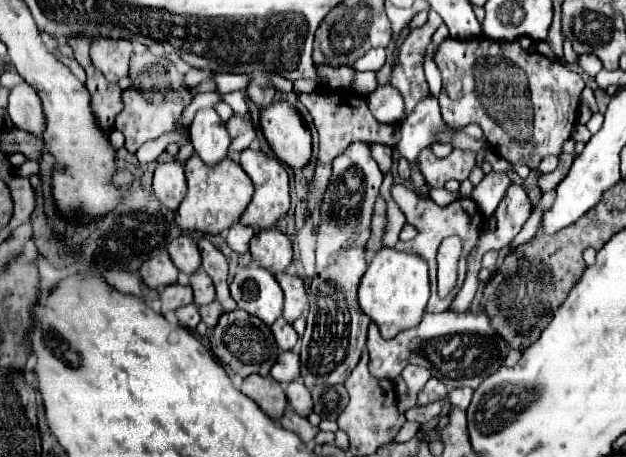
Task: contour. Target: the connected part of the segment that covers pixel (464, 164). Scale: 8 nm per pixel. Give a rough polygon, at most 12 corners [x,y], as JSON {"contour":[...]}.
{"contour":[[452,150],[436,158],[420,152],[420,168],[432,188],[446,180],[466,180],[476,152]]}

